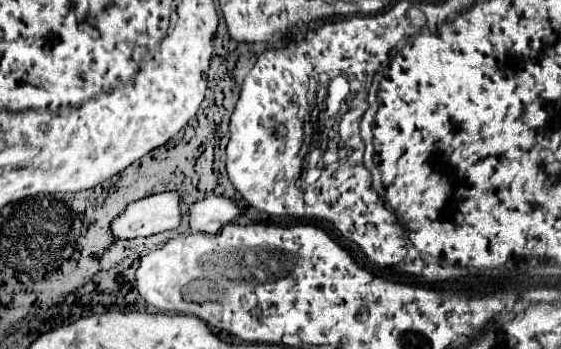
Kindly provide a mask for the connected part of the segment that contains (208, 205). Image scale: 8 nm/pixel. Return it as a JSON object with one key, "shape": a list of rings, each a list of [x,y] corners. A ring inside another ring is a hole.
{"shape":[[[206,196],[200,202],[194,202],[188,208],[188,224],[190,232],[216,234],[222,226],[234,220],[240,214],[238,206],[222,196]]]}

